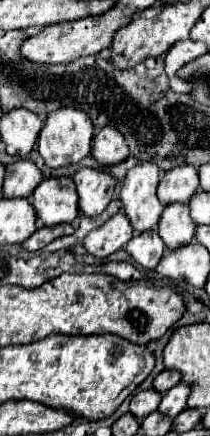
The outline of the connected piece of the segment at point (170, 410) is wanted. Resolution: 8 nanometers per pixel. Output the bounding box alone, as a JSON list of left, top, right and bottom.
[159,383,191,419]

